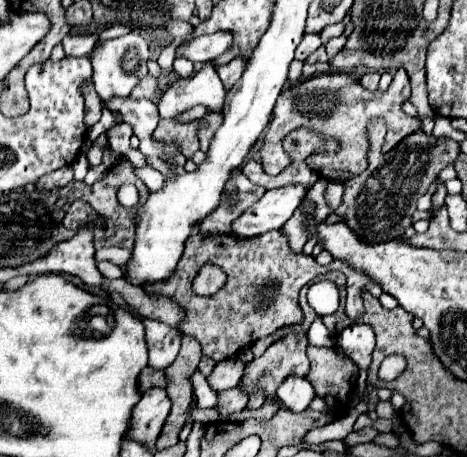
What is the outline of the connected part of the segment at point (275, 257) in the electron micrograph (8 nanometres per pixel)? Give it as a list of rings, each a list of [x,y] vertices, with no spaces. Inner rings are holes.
[[[282,228],[254,238],[236,238],[234,234],[190,236],[174,274],[168,280],[160,280],[156,284],[146,282],[146,288],[148,292],[164,292],[188,308],[188,320],[180,326],[180,332],[194,336],[202,344],[204,356],[210,356],[218,362],[224,356],[234,356],[242,346],[248,346],[282,326],[302,323],[304,315],[298,301],[300,288],[324,270],[339,270],[346,276],[346,314],[352,320],[362,314],[360,292],[364,292],[364,288],[376,298],[382,294],[382,288],[376,282],[368,280],[364,272],[358,272],[348,262],[334,259],[332,264],[320,266],[312,254],[292,252],[288,236],[282,232]],[[206,262],[224,268],[228,280],[224,288],[212,296],[196,296],[190,288],[194,280],[194,268],[200,268],[200,264]]]

